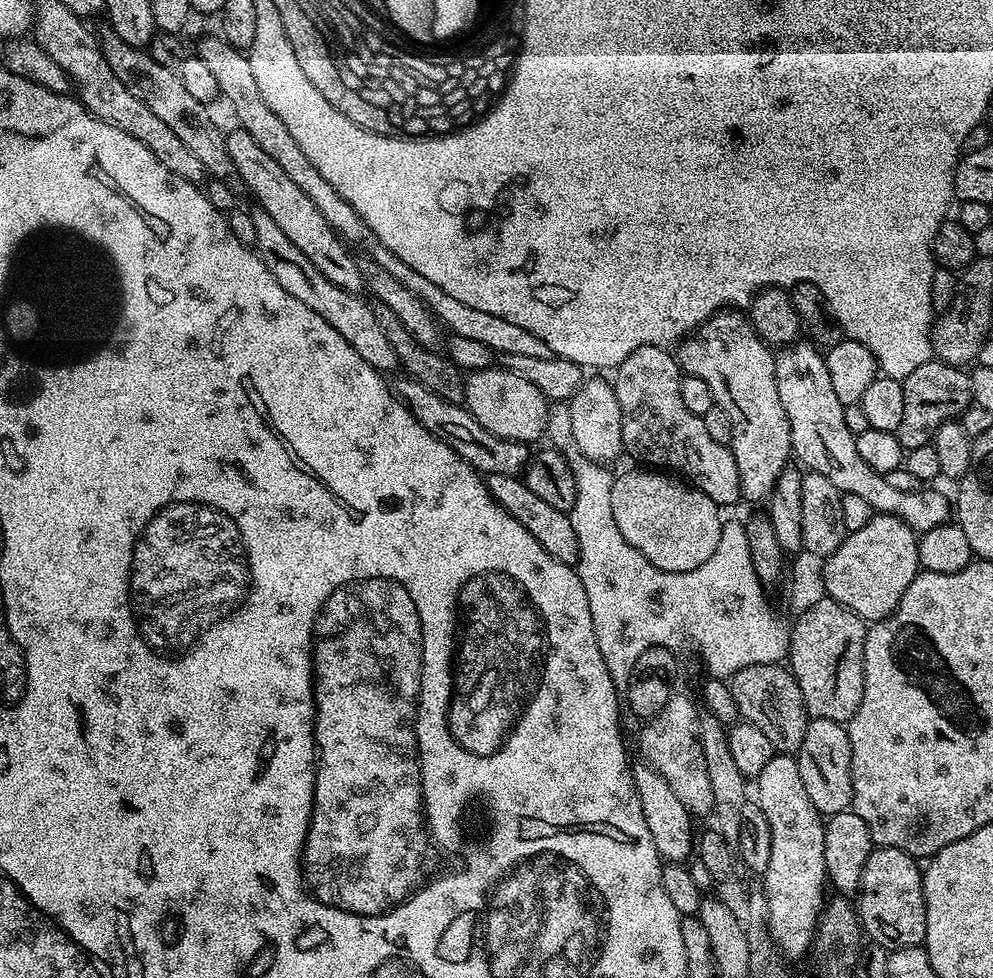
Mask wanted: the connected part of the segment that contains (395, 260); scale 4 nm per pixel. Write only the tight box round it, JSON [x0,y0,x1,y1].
[372,244,553,358]

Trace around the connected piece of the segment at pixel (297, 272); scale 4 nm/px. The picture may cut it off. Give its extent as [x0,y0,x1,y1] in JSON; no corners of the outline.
[251,206,399,374]

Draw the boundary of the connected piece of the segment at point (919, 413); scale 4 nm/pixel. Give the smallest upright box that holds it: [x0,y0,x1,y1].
[896,358,973,450]

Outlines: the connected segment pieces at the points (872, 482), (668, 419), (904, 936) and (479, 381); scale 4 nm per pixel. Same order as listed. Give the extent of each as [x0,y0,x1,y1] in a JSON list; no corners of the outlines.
[[774,342,954,534],[614,344,741,506],[858,847,926,948],[463,366,550,445]]

